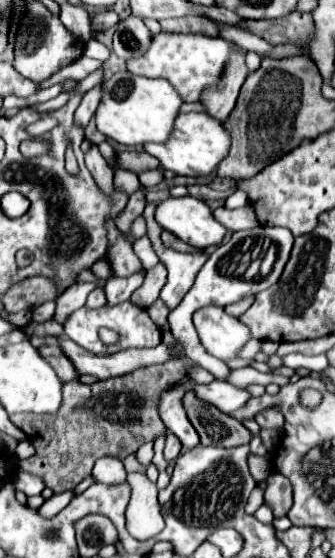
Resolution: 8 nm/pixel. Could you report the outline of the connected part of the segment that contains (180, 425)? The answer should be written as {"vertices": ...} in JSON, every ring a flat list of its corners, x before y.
{"vertices":[[176,383,176,387,172,385,166,391,162,391,160,403,158,403,160,419,164,421,166,429,170,433,174,433,182,441,184,451,200,445,200,439,196,435,196,429,188,421,188,415,186,415,184,407,182,407,182,397,184,397,186,391,188,391,188,385,186,383]]}

